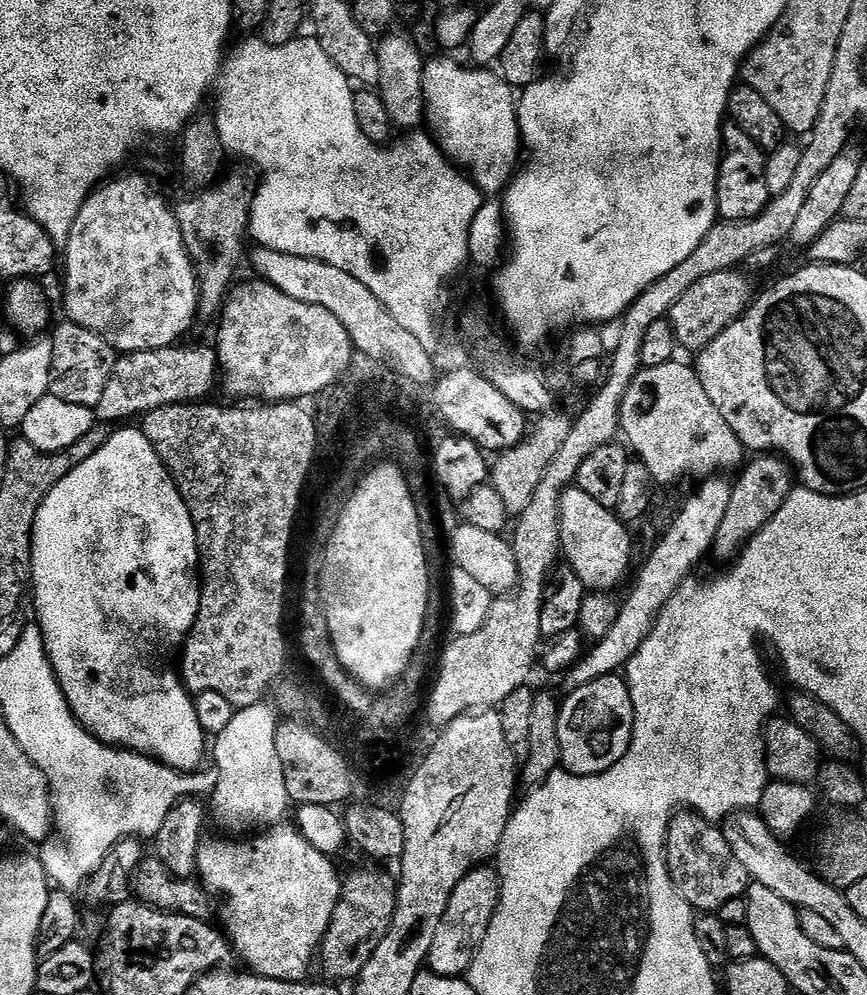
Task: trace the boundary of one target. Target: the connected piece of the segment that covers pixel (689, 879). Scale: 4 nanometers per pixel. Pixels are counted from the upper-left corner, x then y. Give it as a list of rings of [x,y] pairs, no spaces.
[[[680,810],[673,815],[666,834],[666,858],[677,894],[697,913],[719,913],[730,898],[744,896],[750,887],[746,866],[734,858],[734,850],[730,850],[723,831],[699,812]]]

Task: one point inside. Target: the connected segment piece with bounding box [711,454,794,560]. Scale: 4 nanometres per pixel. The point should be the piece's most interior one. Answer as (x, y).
(767, 482)

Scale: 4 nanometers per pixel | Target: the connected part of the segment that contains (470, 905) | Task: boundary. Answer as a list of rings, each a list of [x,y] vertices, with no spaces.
[[[478,866],[455,887],[447,903],[446,913],[439,920],[434,943],[428,951],[427,965],[440,976],[458,978],[465,975],[475,956],[476,949],[485,938],[489,922],[496,913],[500,900],[499,873],[490,866]]]

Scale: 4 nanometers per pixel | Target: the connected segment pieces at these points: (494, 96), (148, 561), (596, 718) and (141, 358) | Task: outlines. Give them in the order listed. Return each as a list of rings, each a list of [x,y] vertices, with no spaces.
[[[432,57],[425,63],[423,70],[423,94],[424,94],[424,105],[427,123],[431,124],[433,130],[431,131],[435,134],[437,141],[439,142],[441,149],[444,154],[463,171],[469,174],[474,185],[480,189],[481,193],[488,198],[494,198],[501,195],[506,189],[509,182],[513,179],[515,170],[519,165],[518,156],[520,152],[522,153],[522,137],[520,135],[519,126],[519,111],[518,111],[518,100],[516,97],[515,89],[513,85],[505,82],[501,75],[498,75],[495,71],[486,68],[475,68],[469,66],[470,68],[462,68],[458,63],[454,62],[450,58],[434,58]]]
[[[120,426],[109,435],[100,449],[86,462],[82,462],[77,468],[72,469],[54,490],[40,504],[36,515],[36,521],[32,527],[32,579],[31,591],[36,591],[36,616],[40,625],[40,633],[44,635],[44,649],[48,652],[48,661],[52,663],[52,669],[56,680],[64,692],[64,698],[68,703],[76,721],[86,729],[91,736],[101,740],[102,743],[121,750],[139,752],[172,768],[176,772],[194,772],[201,767],[204,760],[204,740],[206,733],[199,724],[196,713],[196,701],[184,687],[175,667],[167,668],[160,659],[164,652],[171,648],[179,649],[188,639],[194,622],[198,618],[200,609],[201,581],[198,579],[198,565],[200,563],[200,547],[196,541],[194,522],[190,518],[190,510],[182,498],[182,494],[176,489],[176,483],[168,468],[160,461],[160,456],[154,450],[154,446],[144,437],[139,427]]]
[[[623,675],[603,676],[578,690],[567,693],[560,704],[558,742],[560,763],[575,776],[597,776],[610,770],[614,762],[632,747],[632,689]]]
[[[211,347],[208,348],[155,348],[145,352],[125,352],[117,359],[112,367],[110,382],[106,382],[106,390],[102,390],[102,398],[98,398],[94,409],[97,421],[105,425],[112,426],[117,422],[128,422],[131,416],[137,418],[145,414],[165,408],[171,404],[194,404],[204,402],[209,399],[212,387],[218,384],[218,365],[216,363],[216,353]]]

